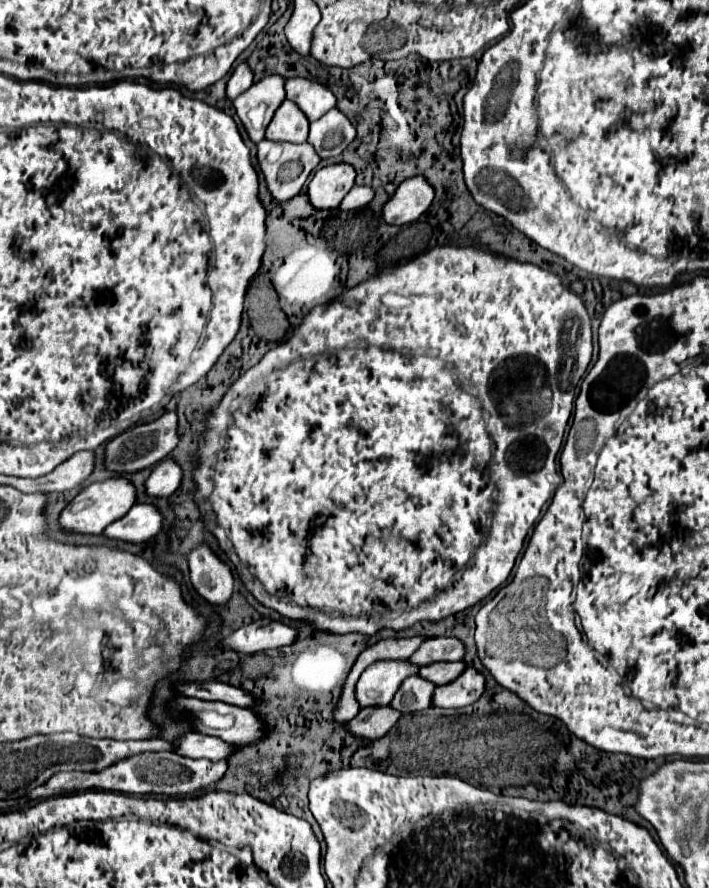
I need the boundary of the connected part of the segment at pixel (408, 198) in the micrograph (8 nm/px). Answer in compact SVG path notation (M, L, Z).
M412 177L398 185L396 193L384 203L382 219L388 225L406 225L416 221L432 203L434 189L424 177Z

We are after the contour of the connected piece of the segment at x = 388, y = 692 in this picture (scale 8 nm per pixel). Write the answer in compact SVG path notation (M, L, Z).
M378 661L370 665L356 683L356 701L360 709L390 705L400 681L416 673L418 667L408 665L408 661Z

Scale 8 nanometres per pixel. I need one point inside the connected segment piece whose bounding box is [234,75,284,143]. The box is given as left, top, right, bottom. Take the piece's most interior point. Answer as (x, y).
(255, 108)

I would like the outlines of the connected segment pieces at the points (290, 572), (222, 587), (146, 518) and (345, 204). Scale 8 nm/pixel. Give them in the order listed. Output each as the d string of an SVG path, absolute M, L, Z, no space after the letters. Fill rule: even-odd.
M438 245L438 247L434 247L434 249L426 251L426 253L422 253L422 255L414 257L414 259L410 259L408 263L382 269L380 273L376 273L376 275L372 275L370 279L358 283L356 287L346 289L346 291L344 291L342 295L338 295L334 301L324 303L324 305L316 305L314 309L310 309L310 311L306 313L306 317L302 319L302 323L292 329L292 335L286 339L286 343L280 343L280 345L272 347L272 349L264 355L264 359L260 359L254 367L246 369L246 371L230 385L230 389L224 393L222 401L220 401L214 409L208 411L206 421L204 421L204 423L206 423L206 433L200 433L200 437L198 437L198 449L196 449L196 453L194 453L194 457L196 457L196 469L214 469L214 463L216 463L216 469L214 469L212 479L208 477L208 483L210 483L210 487L212 487L210 493L208 493L208 503L210 503L212 511L216 513L218 525L222 525L222 527L226 529L228 539L232 541L232 547L234 547L236 555L240 557L242 565L246 565L248 571L252 573L252 577L264 587L264 593L258 595L255 599L264 605L264 607L278 611L282 617L288 617L288 619L292 619L292 621L304 621L306 625L318 625L318 615L322 615L322 617L320 617L320 621L322 621L322 631L324 631L324 633L338 633L338 635L342 635L342 633L376 635L380 629L402 631L402 629L412 627L412 625L418 623L418 621L442 621L444 617L456 615L456 613L460 613L460 611L464 611L464 609L468 609L468 607L472 607L472 605L484 601L494 589L498 589L498 587L508 579L508 575L510 575L510 571L512 571L512 567L514 567L514 563L516 563L516 557L520 555L520 551L522 551L522 547L524 547L524 541L526 541L528 531L530 531L532 525L540 519L540 513L542 513L544 503L550 499L550 495L554 493L554 489L556 489L558 483L562 481L562 475L560 475L558 469L556 469L556 455L558 455L558 451L560 451L560 447L562 447L562 441L564 441L564 431L566 431L566 425L568 425L568 419L570 419L570 413L572 413L572 407L574 407L576 387L578 387L582 375L586 373L586 369L588 369L588 365L590 365L592 349L594 349L594 347L592 347L592 327L590 327L590 315L588 315L588 311L586 311L586 305L584 305L584 301L582 301L572 289L568 289L568 287L562 283L562 279L560 279L558 275L554 275L554 273L550 273L550 271L544 271L544 269L540 269L538 265L520 263L520 261L514 261L514 259L510 259L510 257L502 257L502 253L492 253L492 251L474 249L474 247ZM456 367L458 367L458 371L460 371L462 377L474 381L474 385L478 387L478 399L480 399L480 401L478 401L472 393L468 393L468 385L466 385L464 379L460 379ZM490 435L492 435L492 439L494 439L494 443L496 443L496 451L494 451L494 457L492 457L492 461L490 461L490 469L488 469L486 465L484 465L484 469L468 469L468 451L476 451L478 455L490 459L490 455L488 455L488 451L492 451L492 439L490 439ZM488 523L492 523L492 525L496 525L496 527L502 527L502 529L496 529L496 531L492 529L492 531L490 531L492 537L486 537L486 533L488 533ZM294 561L296 561L296 563L298 563L298 561L326 561L326 563L312 563L314 567L310 565L310 569L292 569L292 563L294 563ZM338 615L340 615L340 617L364 617L364 619L368 619L368 621L338 621Z
M208 545L196 547L188 555L190 581L194 591L212 605L226 605L232 597L234 579L230 567L222 563Z
M134 505L120 521L110 523L102 535L124 543L144 543L162 529L162 515L154 505Z
M354 185L350 189L350 193L342 199L342 203L338 205L338 211L356 211L360 207L366 207L374 197L372 187L362 187L362 185Z

